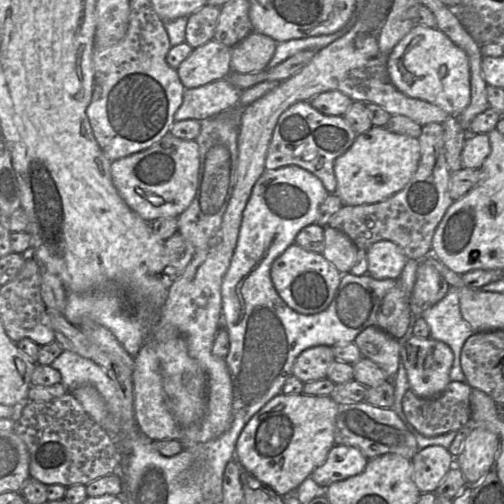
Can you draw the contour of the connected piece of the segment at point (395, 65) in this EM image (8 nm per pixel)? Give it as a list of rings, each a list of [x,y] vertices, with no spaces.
[[[415,25],[391,51],[387,70],[400,92],[436,105],[451,116],[461,113],[470,103],[469,58],[438,28]]]

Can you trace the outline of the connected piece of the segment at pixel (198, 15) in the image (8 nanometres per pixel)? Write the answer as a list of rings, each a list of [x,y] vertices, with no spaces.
[[[204,5],[187,17],[186,42],[194,49],[213,40],[220,7]]]

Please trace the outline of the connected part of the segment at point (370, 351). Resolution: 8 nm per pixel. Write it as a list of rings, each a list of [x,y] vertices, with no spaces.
[[[370,326],[356,337],[354,343],[363,357],[375,362],[388,379],[394,381],[400,362],[399,340],[377,326]]]

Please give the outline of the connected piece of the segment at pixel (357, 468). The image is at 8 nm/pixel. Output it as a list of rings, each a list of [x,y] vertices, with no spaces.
[[[334,445],[326,460],[311,474],[311,478],[322,487],[362,473],[369,459],[357,448]]]

